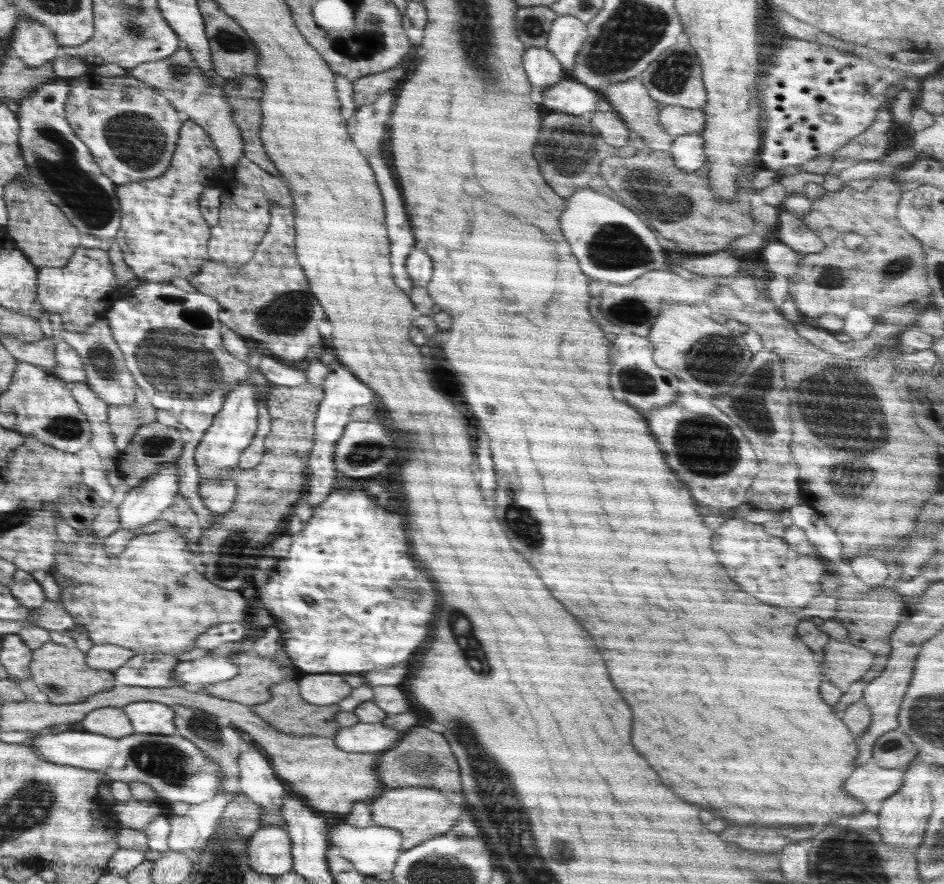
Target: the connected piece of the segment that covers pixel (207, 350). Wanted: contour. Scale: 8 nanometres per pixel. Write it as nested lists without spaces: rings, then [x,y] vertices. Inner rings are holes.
[[[146,282],[132,290],[128,296],[124,295],[114,301],[105,316],[140,393],[156,408],[156,420],[158,423],[178,429],[182,434],[183,451],[175,464],[179,478],[179,494],[186,499],[199,521],[208,523],[214,522],[218,516],[202,505],[204,502],[198,494],[200,475],[196,468],[194,453],[206,429],[212,424],[215,414],[220,412],[226,395],[232,392],[237,382],[251,377],[248,361],[237,359],[224,348],[219,312],[220,307],[216,299],[202,294],[199,290],[196,293],[189,293],[171,283]]]

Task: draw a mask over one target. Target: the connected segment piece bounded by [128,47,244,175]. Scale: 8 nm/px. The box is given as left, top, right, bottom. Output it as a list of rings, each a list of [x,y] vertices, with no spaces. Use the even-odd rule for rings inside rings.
[[[178,47],[176,52],[158,62],[148,62],[146,65],[128,69],[128,76],[147,83],[148,86],[157,88],[167,98],[172,106],[185,119],[190,119],[204,128],[208,138],[212,140],[214,148],[221,158],[221,166],[217,167],[216,175],[232,171],[235,163],[244,154],[244,142],[240,138],[240,128],[233,121],[232,107],[227,101],[226,93],[222,86],[222,80],[210,80],[204,76],[204,72],[196,66],[194,57],[188,47]]]

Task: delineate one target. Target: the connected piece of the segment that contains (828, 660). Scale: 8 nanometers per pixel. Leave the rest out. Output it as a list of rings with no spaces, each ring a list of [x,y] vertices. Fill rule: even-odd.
[[[831,638],[830,642],[825,644],[823,648],[824,662],[822,662],[822,664],[826,666],[826,670],[823,670],[823,674],[828,676],[829,681],[842,692],[846,691],[853,682],[861,680],[864,673],[870,670],[873,659],[875,658],[874,654],[869,650],[862,647],[856,647],[848,641],[839,641]]]

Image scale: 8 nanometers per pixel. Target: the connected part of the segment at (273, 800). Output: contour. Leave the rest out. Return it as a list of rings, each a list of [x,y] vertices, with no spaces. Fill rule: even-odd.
[[[249,744],[249,748],[238,757],[238,766],[241,770],[240,792],[252,796],[256,804],[280,816],[287,792],[286,785],[274,776],[272,765],[259,750],[259,746]]]

